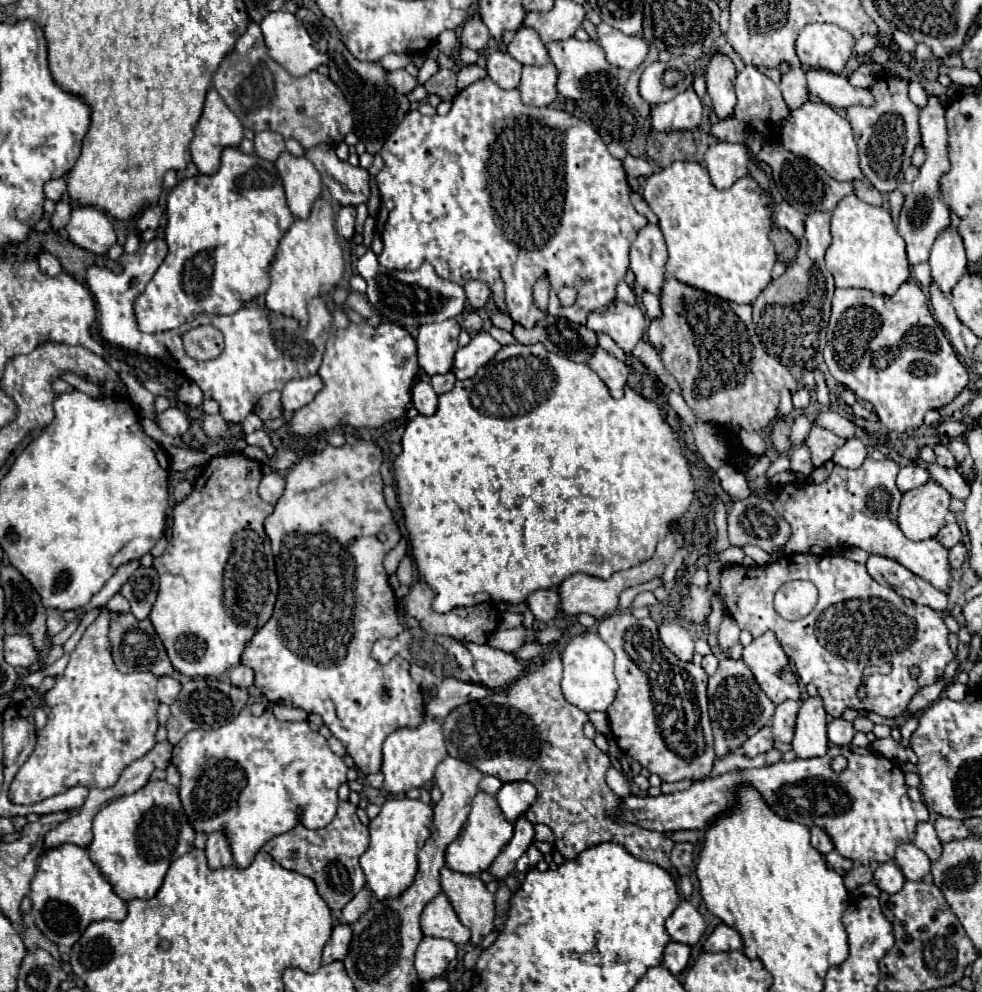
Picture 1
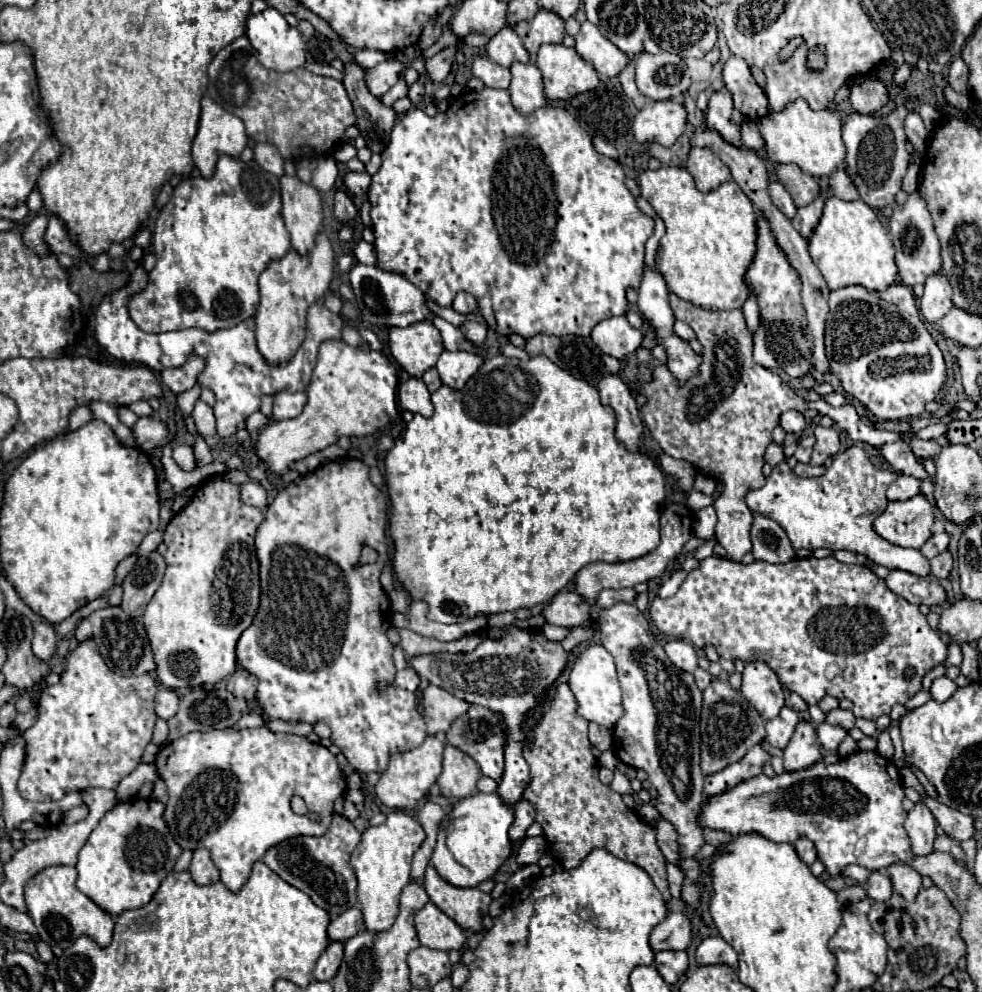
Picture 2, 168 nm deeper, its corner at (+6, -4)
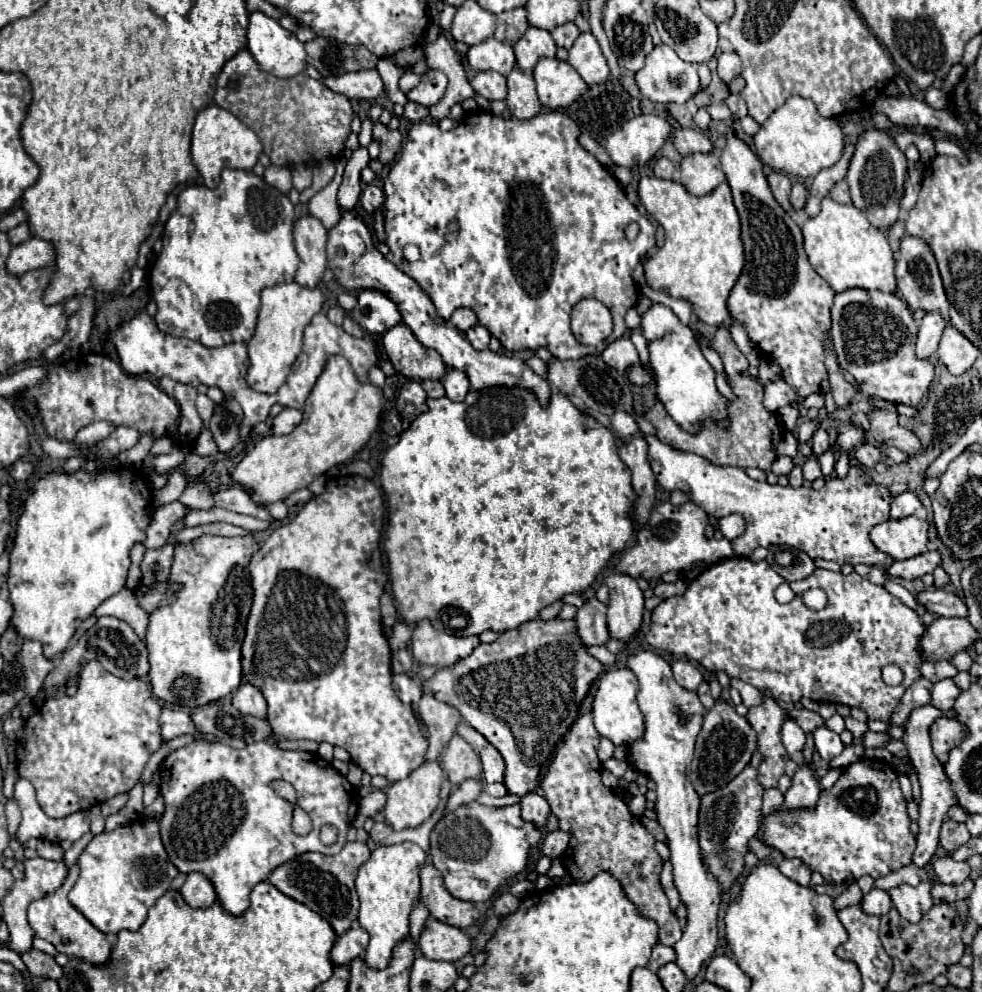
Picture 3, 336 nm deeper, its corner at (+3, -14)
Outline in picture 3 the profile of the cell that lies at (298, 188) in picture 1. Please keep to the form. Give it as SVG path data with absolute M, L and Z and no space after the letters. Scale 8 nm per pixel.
M300 216L294 222L294 246L300 258L296 282L306 288L314 288L322 272L326 270L326 238L328 230L316 216Z

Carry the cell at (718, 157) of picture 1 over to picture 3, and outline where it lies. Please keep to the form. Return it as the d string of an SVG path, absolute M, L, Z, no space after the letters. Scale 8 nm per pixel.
M692 154L680 162L680 182L694 196L706 196L724 182L720 158L716 154Z

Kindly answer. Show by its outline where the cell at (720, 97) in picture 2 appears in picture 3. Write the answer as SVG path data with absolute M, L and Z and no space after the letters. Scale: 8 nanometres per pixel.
M736 134L726 136L726 148L720 152L722 172L726 174L726 182L732 188L734 206L740 214L742 222L742 242L744 242L744 270L738 278L734 290L728 298L728 310L732 318L740 320L750 336L758 344L758 348L780 364L784 370L784 380L800 394L810 396L820 390L820 382L826 380L826 366L824 366L824 334L830 330L830 306L834 292L826 280L822 280L810 266L808 256L802 244L800 226L782 210L782 206L774 200L766 176L762 172L762 162L758 156L740 140Z

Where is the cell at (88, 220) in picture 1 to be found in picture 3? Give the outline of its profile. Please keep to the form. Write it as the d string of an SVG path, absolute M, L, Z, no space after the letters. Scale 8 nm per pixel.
M32 238L32 240L12 248L8 262L6 262L6 268L10 274L24 274L28 270L54 266L54 264L56 264L54 244L48 240Z

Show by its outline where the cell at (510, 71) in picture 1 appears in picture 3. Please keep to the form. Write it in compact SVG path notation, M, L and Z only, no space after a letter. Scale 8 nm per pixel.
M478 72L470 84L474 92L484 96L486 100L506 100L508 94L506 78L498 72Z

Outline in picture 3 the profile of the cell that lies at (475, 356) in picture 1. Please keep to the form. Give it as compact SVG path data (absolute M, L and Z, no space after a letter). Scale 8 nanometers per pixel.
M450 368L450 370L446 372L446 376L442 378L442 384L444 384L444 388L446 388L446 396L448 396L450 400L456 400L456 402L464 400L466 394L468 394L468 390L470 390L468 376L466 376L464 372L456 370L456 368Z

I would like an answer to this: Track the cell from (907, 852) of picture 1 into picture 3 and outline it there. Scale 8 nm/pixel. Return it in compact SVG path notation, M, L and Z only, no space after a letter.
M922 882L920 886L902 884L892 888L888 894L900 916L908 922L918 922L934 904L930 896L930 882Z

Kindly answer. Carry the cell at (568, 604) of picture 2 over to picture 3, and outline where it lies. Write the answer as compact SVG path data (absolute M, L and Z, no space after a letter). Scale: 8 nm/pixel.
M590 598L584 602L582 608L578 608L574 622L576 622L576 632L580 640L590 646L590 644L604 644L608 636L606 628L606 604L598 602L596 598Z

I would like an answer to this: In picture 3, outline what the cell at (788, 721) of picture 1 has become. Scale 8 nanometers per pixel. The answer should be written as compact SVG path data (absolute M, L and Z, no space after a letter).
M792 718L784 720L780 734L782 734L782 744L784 744L784 748L786 748L786 752L790 756L796 754L796 752L800 752L804 748L804 742L806 742L804 730Z

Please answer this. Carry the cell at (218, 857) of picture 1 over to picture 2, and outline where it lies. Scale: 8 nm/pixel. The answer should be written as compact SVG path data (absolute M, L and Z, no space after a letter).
M205 848L193 852L189 872L191 872L195 884L199 884L199 886L209 886L209 884L215 884L219 880L219 870L211 862L211 856Z

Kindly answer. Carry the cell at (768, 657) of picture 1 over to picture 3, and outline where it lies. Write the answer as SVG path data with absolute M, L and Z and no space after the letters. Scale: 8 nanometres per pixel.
M764 694L762 704L752 706L746 714L746 720L756 730L758 750L764 754L764 762L758 768L758 780L764 788L776 786L788 760L788 754L780 742L780 728L786 720L786 712L772 696Z

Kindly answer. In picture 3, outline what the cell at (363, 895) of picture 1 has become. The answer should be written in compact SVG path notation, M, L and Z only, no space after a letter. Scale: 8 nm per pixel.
M354 924L352 928L348 928L348 932L338 936L338 940L330 952L330 958L336 966L340 966L340 964L348 966L354 958L364 954L366 946L368 946L368 932L364 928L360 928L358 924Z

